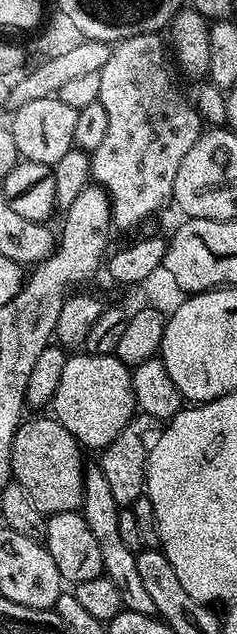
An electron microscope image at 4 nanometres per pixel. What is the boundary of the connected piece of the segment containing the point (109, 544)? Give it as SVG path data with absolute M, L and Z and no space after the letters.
M98 464L87 465L85 471L84 496L82 497L80 513L84 516L88 528L92 528L92 536L96 536L96 544L100 544L100 560L105 577L112 579L116 588L120 588L125 609L154 614L152 596L148 596L148 592L144 589L144 583L140 580L140 572L136 572L135 551L126 543L124 536L120 536L118 516L120 508L112 496L111 488L108 480L104 477L102 467Z

